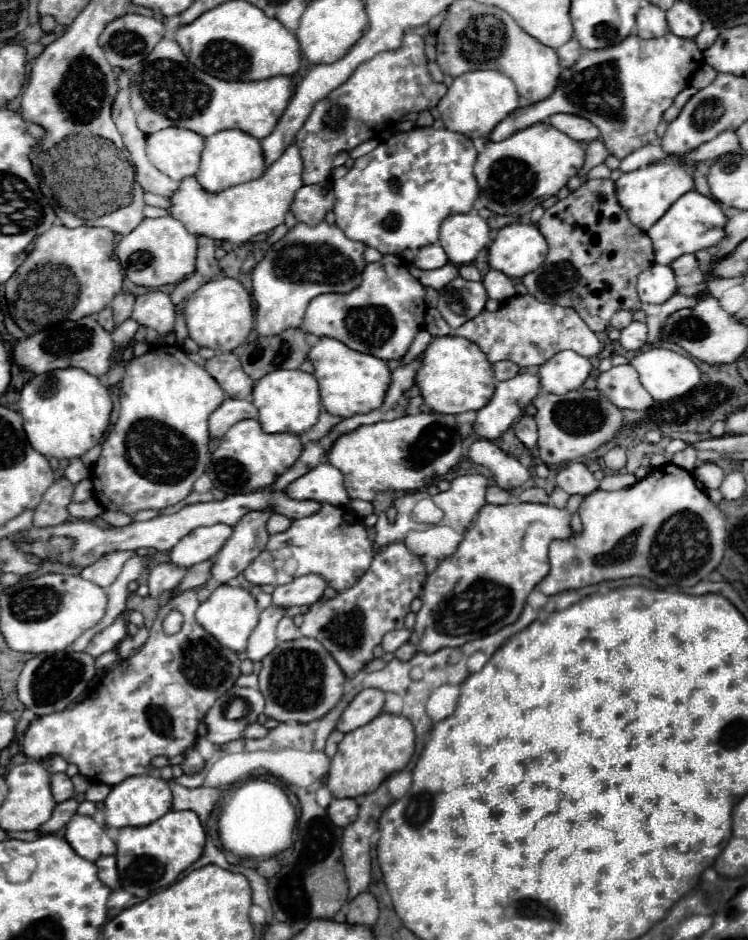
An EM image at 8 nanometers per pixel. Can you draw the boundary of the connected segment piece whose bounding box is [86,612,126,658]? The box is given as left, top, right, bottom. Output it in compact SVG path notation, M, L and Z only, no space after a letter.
M122 612L108 628L104 628L102 632L98 632L92 642L88 644L86 652L94 658L98 658L100 654L108 652L108 650L114 650L122 640L126 638L126 614Z

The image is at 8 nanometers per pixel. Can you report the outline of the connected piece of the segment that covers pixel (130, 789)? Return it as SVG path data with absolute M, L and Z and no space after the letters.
M144 774L144 776L132 776L124 782L116 784L110 794L104 800L104 812L106 812L106 828L126 828L126 826L146 826L152 824L156 818L164 816L172 806L172 792L168 788L168 782L162 778Z

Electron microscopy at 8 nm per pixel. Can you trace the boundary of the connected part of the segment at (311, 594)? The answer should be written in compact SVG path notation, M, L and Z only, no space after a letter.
M316 574L300 576L300 578L292 580L290 584L278 586L272 594L272 602L274 602L274 606L280 606L280 608L310 606L322 598L322 592L326 586L328 586L326 580Z

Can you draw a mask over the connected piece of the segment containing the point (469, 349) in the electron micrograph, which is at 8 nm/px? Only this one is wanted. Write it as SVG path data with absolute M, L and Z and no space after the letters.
M442 336L430 342L422 354L422 366L416 374L416 384L420 386L424 402L440 414L480 410L488 404L496 390L496 378L486 354L474 342L458 336Z

